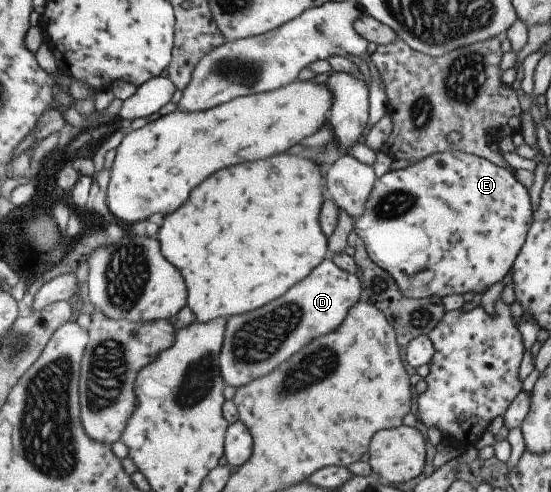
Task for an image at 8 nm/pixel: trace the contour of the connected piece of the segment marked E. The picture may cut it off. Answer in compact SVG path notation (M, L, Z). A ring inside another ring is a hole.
M455 149L454 151L437 152L427 157L407 165L402 169L395 171L388 171L381 175L379 179L375 178L369 197L365 201L365 209L359 217L352 219L353 233L363 241L363 246L369 259L379 267L384 269L391 279L395 281L397 289L405 295L405 297L411 299L421 299L426 297L445 297L445 295L463 295L465 293L484 293L487 289L496 283L501 281L503 277L512 268L513 262L521 245L525 243L525 236L527 235L527 229L531 225L532 210L529 204L529 195L527 194L527 188L521 185L514 176L514 173L510 169L503 169L490 161L483 159L481 156L468 154ZM419 273L433 273L427 281L425 279L417 279Z

